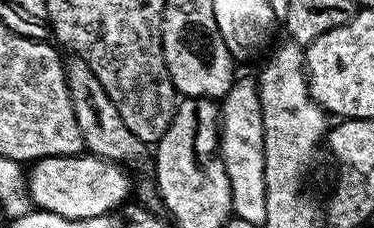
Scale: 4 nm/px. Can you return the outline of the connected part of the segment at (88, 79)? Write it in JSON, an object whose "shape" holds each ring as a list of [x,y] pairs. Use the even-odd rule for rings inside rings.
{"shape":[[[74,55],[68,56],[63,62],[63,72],[67,74],[67,86],[71,92],[73,111],[77,119],[77,127],[83,136],[86,152],[102,157],[104,161],[122,163],[124,166],[150,166],[153,157],[149,152],[148,142],[137,139],[137,135],[133,135],[133,131],[125,127],[125,119],[121,119],[117,107],[113,107],[113,99],[109,99],[109,95],[101,87],[97,75],[93,75],[89,63]]]}

